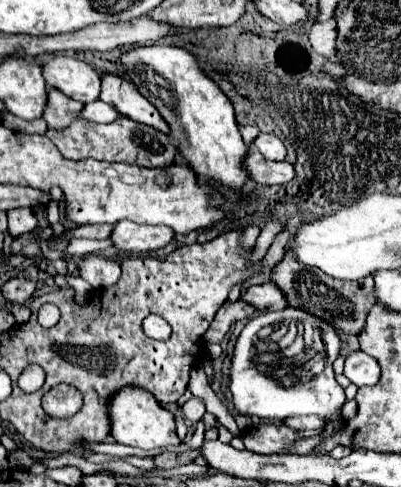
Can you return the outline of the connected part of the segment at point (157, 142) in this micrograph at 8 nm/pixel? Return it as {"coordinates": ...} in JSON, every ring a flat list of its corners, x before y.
{"coordinates":[[119,116,111,124,95,124,83,118,77,118,71,122,71,126,63,130,47,130,47,138,59,148,59,152,69,160,81,160,81,158,95,158,95,160,107,160,107,162,123,162,123,164,137,164,147,168,163,168,173,164,175,160,175,148,167,134,133,122,131,118]]}

